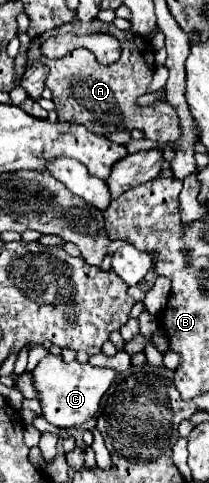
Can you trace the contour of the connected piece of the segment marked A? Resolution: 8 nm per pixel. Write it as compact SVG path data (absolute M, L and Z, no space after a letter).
M93 20L93 24L101 26L103 32L111 32L121 42L121 58L109 66L99 64L91 52L87 50L75 50L61 60L47 60L41 54L41 42L45 42L45 36L33 38L29 44L27 58L37 58L37 62L45 64L49 68L45 86L53 92L55 112L59 114L61 122L71 124L85 124L85 128L93 134L109 134L115 130L141 130L147 140L155 140L161 144L175 142L179 138L179 118L175 116L175 108L171 108L167 102L157 102L153 106L137 106L135 100L147 92L149 82L153 78L155 66L153 66L153 52L143 36L135 32L119 32L113 28L113 24L103 24L99 20Z

